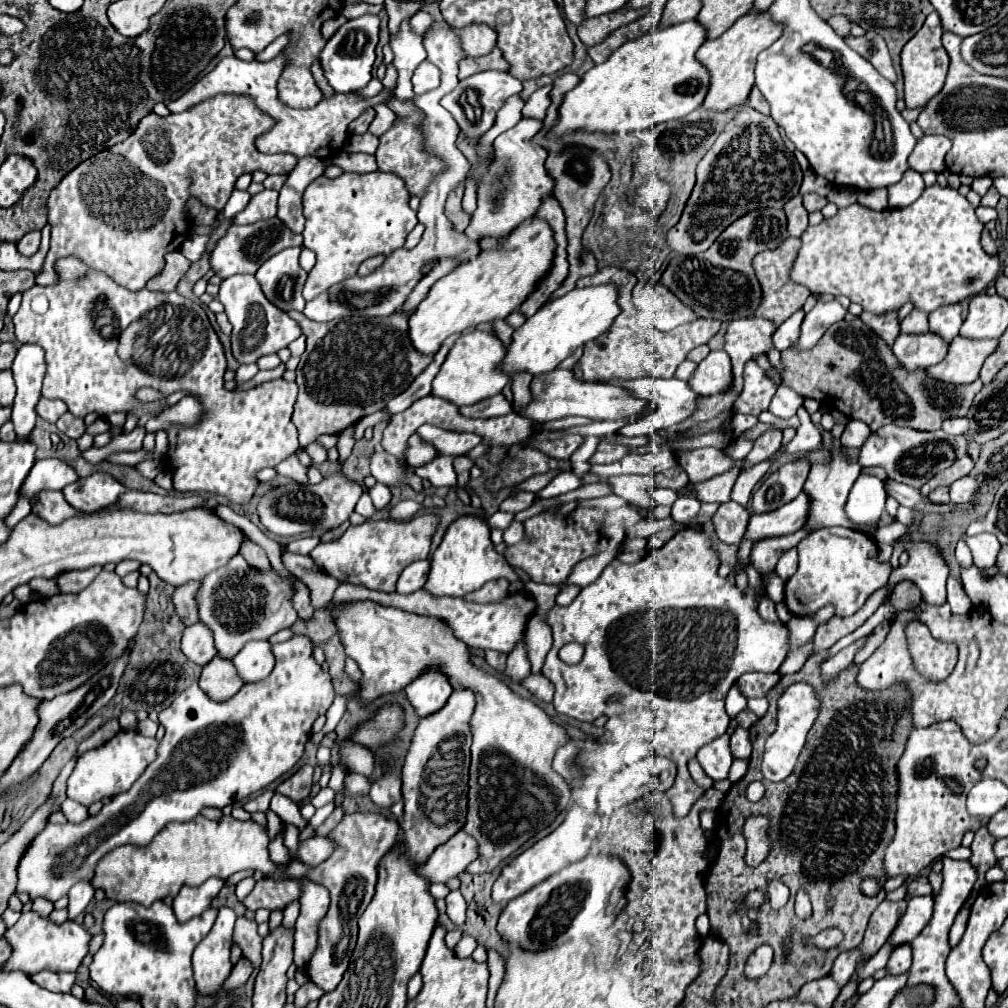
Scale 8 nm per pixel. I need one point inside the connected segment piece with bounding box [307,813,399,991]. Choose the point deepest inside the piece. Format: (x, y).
(350, 874)

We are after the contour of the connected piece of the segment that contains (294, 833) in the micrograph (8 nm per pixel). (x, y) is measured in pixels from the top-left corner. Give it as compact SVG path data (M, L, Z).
M287 825L285 827L285 847L289 849L291 857L297 859L297 849L299 849L299 829L295 825Z

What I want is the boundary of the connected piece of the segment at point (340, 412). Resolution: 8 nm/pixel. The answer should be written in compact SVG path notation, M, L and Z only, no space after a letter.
M289 311L289 315L301 325L303 335L307 335L307 351L301 355L297 367L297 385L299 397L293 411L293 423L299 429L299 443L307 447L315 441L317 435L323 433L341 433L347 425L359 421L365 415L383 409L387 401L403 393L413 379L431 363L431 355L419 355L409 337L407 337L407 317L405 313L397 311L391 317L359 317L349 315L343 319L335 319L329 323L307 321L301 311Z

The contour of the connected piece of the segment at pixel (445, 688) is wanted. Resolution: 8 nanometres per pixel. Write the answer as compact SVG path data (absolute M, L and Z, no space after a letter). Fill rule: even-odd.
M425 669L405 689L405 693L407 693L411 705L417 709L419 717L439 711L447 703L447 697L451 695L451 691L453 691L453 687L441 669Z

